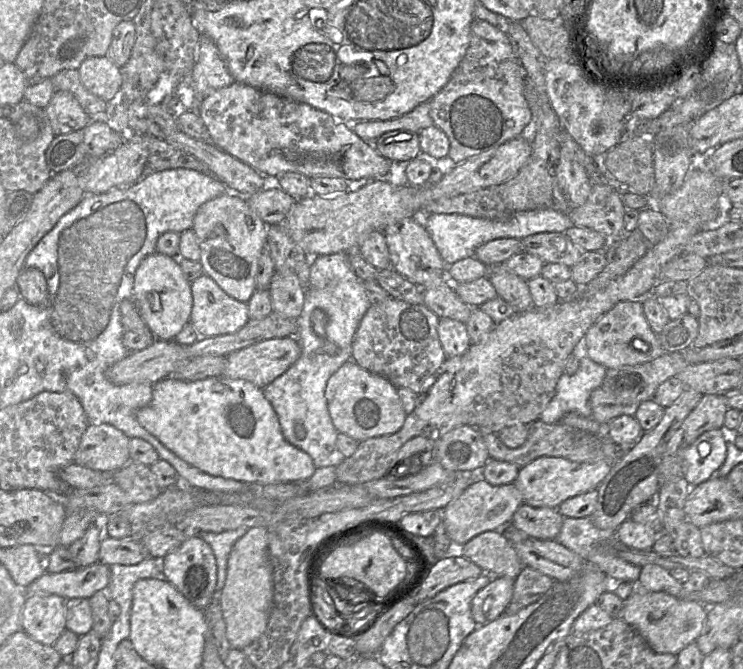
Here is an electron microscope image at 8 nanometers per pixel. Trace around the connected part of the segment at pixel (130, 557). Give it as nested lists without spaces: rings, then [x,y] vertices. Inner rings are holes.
[[[104,537],[99,551],[99,562],[107,566],[114,564],[135,565],[149,558],[149,552],[141,540]]]

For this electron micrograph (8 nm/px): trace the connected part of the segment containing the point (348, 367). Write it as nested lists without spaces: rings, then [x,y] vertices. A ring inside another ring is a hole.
[[[352,359],[346,361],[329,378],[325,398],[332,423],[338,432],[358,442],[368,438],[393,434],[407,416],[398,394],[398,388],[386,377],[372,373]]]

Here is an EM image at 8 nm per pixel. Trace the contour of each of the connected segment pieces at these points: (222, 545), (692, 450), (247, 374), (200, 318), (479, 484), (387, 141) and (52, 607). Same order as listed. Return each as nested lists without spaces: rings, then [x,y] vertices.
[[[239,527],[220,533],[198,532],[197,534],[205,540],[212,548],[217,563],[217,584],[215,591],[221,591],[227,578],[227,562],[236,541],[247,533],[251,527]]]
[[[721,429],[704,432],[684,452],[682,477],[690,487],[706,482],[723,465],[726,453]]]
[[[296,337],[272,338],[230,353],[222,374],[229,379],[243,379],[264,389],[285,373],[300,357]]]
[[[207,274],[191,283],[191,292],[190,322],[201,337],[232,334],[248,322],[248,304],[230,297]]]
[[[479,477],[442,509],[442,522],[450,539],[462,546],[485,531],[504,528],[522,504],[522,495],[514,483],[494,486]]]
[[[390,131],[376,140],[376,150],[396,165],[406,165],[421,154],[419,134],[412,131]]]
[[[26,595],[22,630],[33,640],[53,645],[66,630],[66,600],[57,595]]]

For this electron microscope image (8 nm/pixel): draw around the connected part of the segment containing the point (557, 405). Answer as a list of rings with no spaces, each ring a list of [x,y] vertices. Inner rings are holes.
[[[584,337],[573,353],[579,359],[579,369],[573,375],[563,373],[559,378],[554,397],[539,417],[542,422],[556,424],[570,412],[587,418],[592,417],[590,395],[595,389],[601,387],[607,368],[586,355]]]

